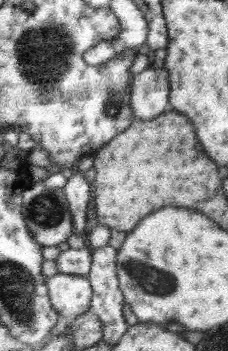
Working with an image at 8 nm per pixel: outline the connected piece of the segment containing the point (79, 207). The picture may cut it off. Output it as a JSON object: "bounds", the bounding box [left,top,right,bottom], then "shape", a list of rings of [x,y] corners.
{"bounds":[63,168,91,235],"shape":[[[72,168],[72,175],[67,179],[63,193],[71,214],[72,232],[76,235],[85,235],[86,211],[91,194],[90,183],[86,181],[84,173]]]}

